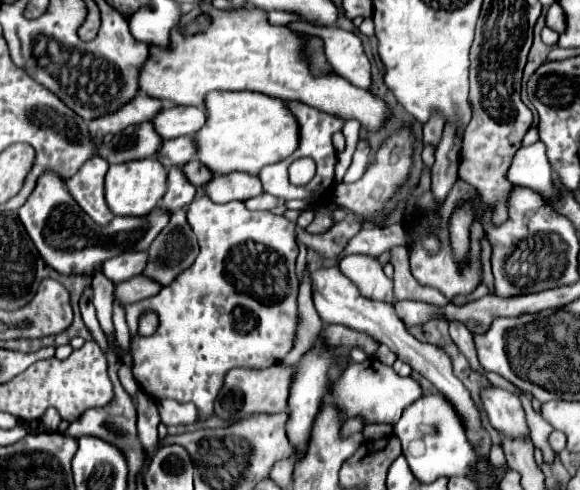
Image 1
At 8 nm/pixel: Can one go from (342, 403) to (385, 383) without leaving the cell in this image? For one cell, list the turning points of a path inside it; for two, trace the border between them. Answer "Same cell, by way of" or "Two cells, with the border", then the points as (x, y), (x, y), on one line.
Same cell, by way of (363, 391)

